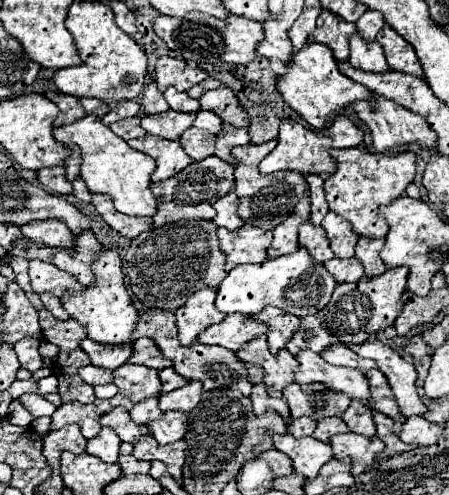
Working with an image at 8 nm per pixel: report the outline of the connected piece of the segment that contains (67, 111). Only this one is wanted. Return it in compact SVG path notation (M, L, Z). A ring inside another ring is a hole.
M46 91L46 97L50 101L54 101L60 109L58 117L54 119L54 127L62 127L62 125L72 123L74 119L80 119L86 115L86 111L80 107L80 99L76 99L76 97L68 97L60 91Z

